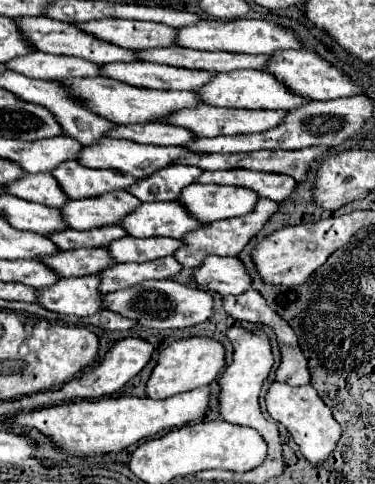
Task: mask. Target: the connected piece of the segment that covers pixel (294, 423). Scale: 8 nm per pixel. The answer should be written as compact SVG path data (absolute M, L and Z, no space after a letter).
M273 383L265 395L267 411L269 415L283 423L287 431L293 435L293 441L299 445L303 457L313 467L323 467L325 461L333 455L337 441L341 439L341 425L335 421L331 409L323 403L323 399L317 395L317 391L311 385L305 387L289 387L285 383Z

